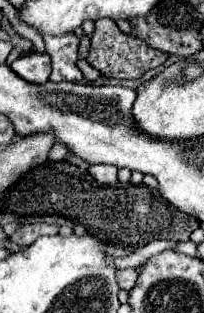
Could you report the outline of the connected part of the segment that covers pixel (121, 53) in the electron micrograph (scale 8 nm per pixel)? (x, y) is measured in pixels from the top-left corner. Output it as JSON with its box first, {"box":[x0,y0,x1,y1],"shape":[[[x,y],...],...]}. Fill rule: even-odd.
{"box":[87,18,167,80],"shape":[[[103,18],[95,22],[95,34],[91,38],[91,50],[87,56],[87,62],[101,72],[101,76],[107,78],[119,78],[119,80],[129,80],[129,78],[139,78],[145,70],[161,66],[167,60],[165,52],[159,52],[151,46],[147,46],[141,38],[137,36],[127,36],[123,34],[115,22],[109,18]]]}

